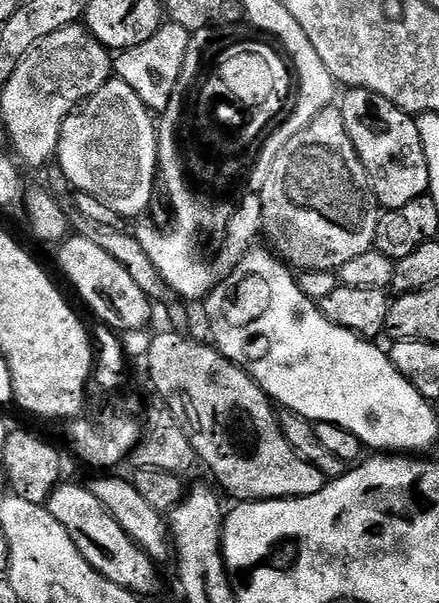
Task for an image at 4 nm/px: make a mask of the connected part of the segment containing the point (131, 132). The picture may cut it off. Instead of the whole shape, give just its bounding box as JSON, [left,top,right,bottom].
[58,79,159,219]

